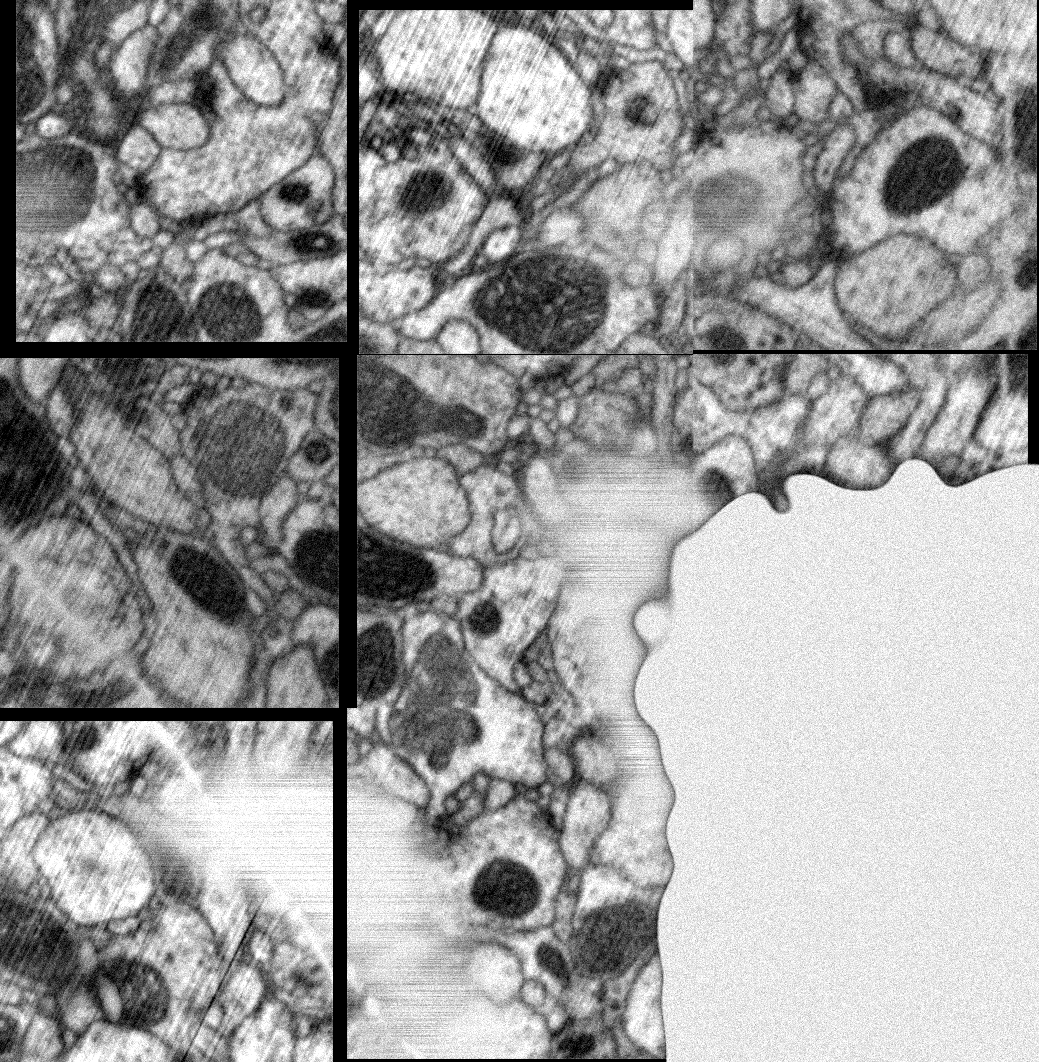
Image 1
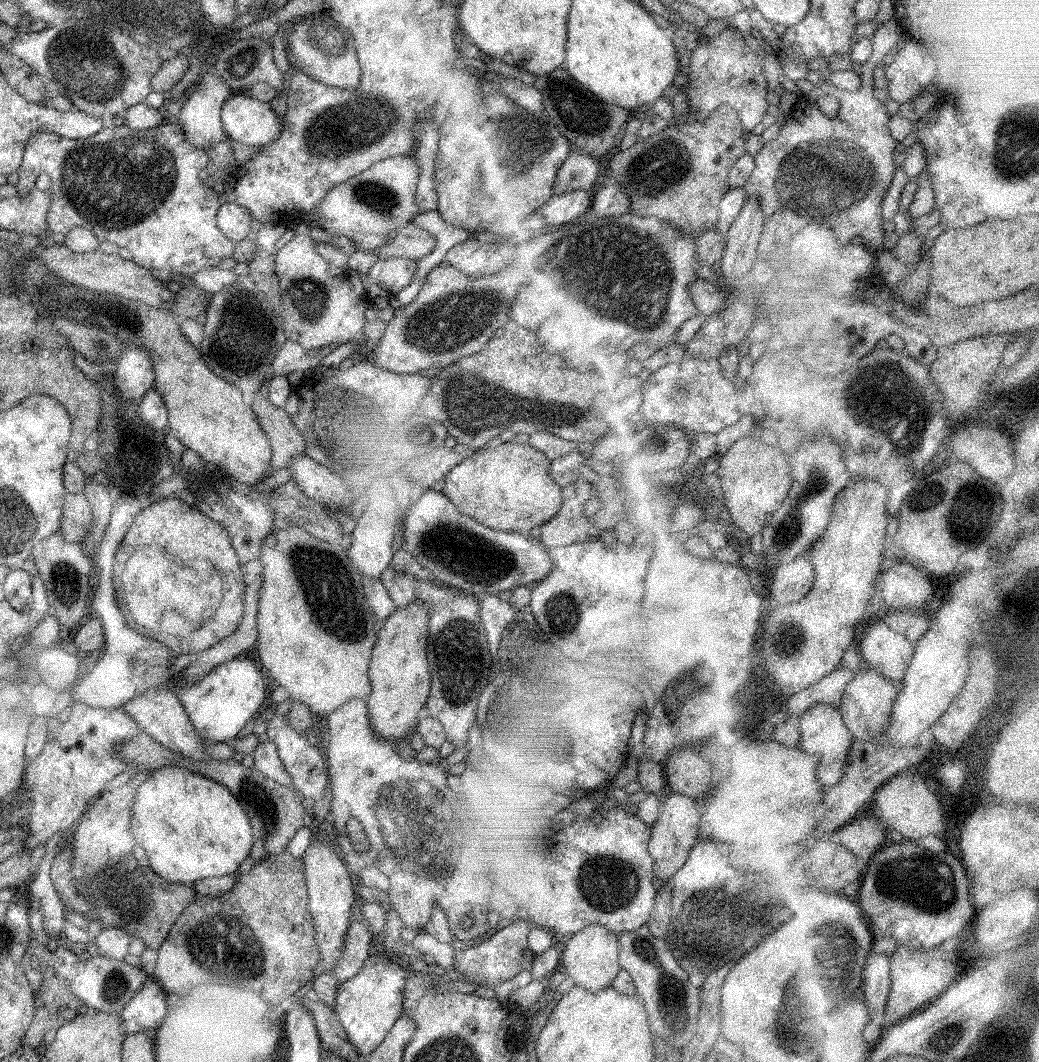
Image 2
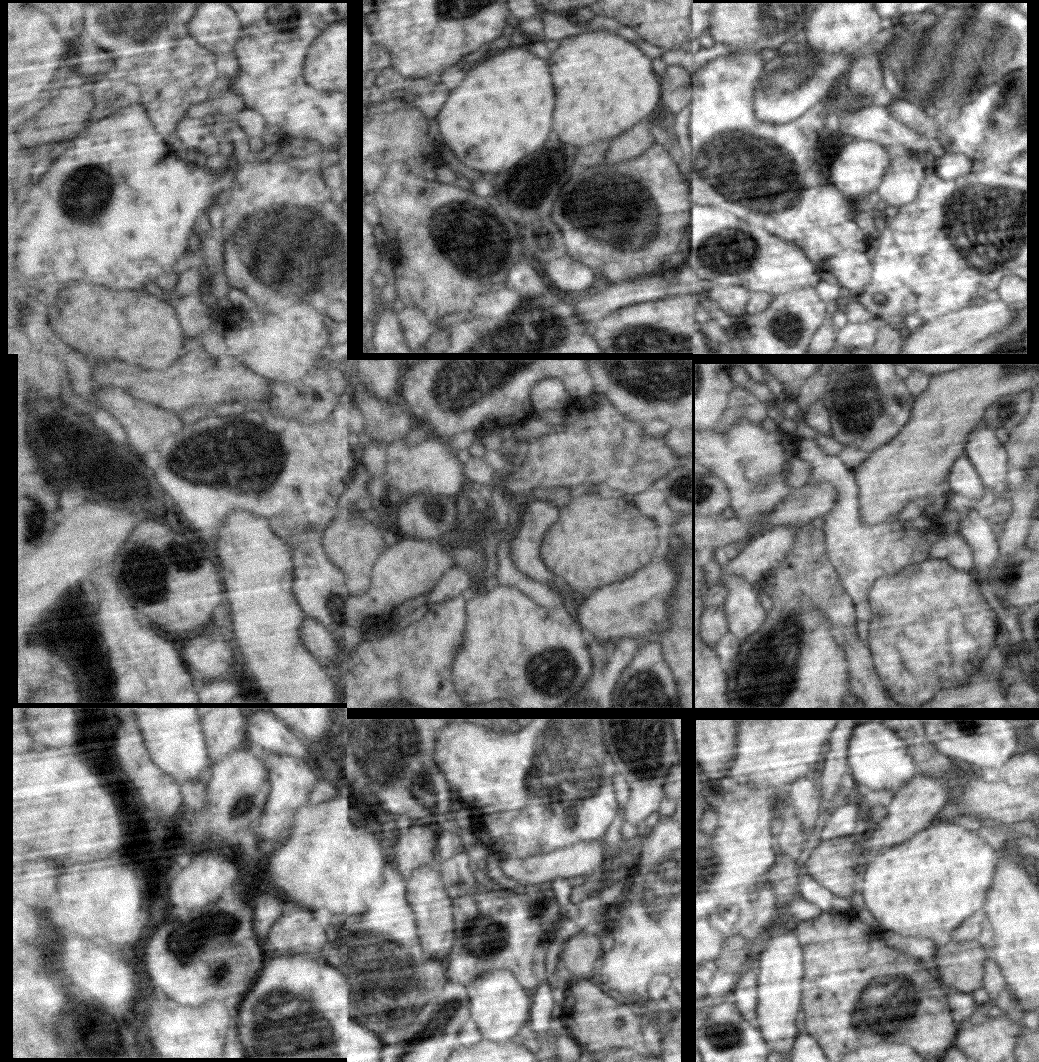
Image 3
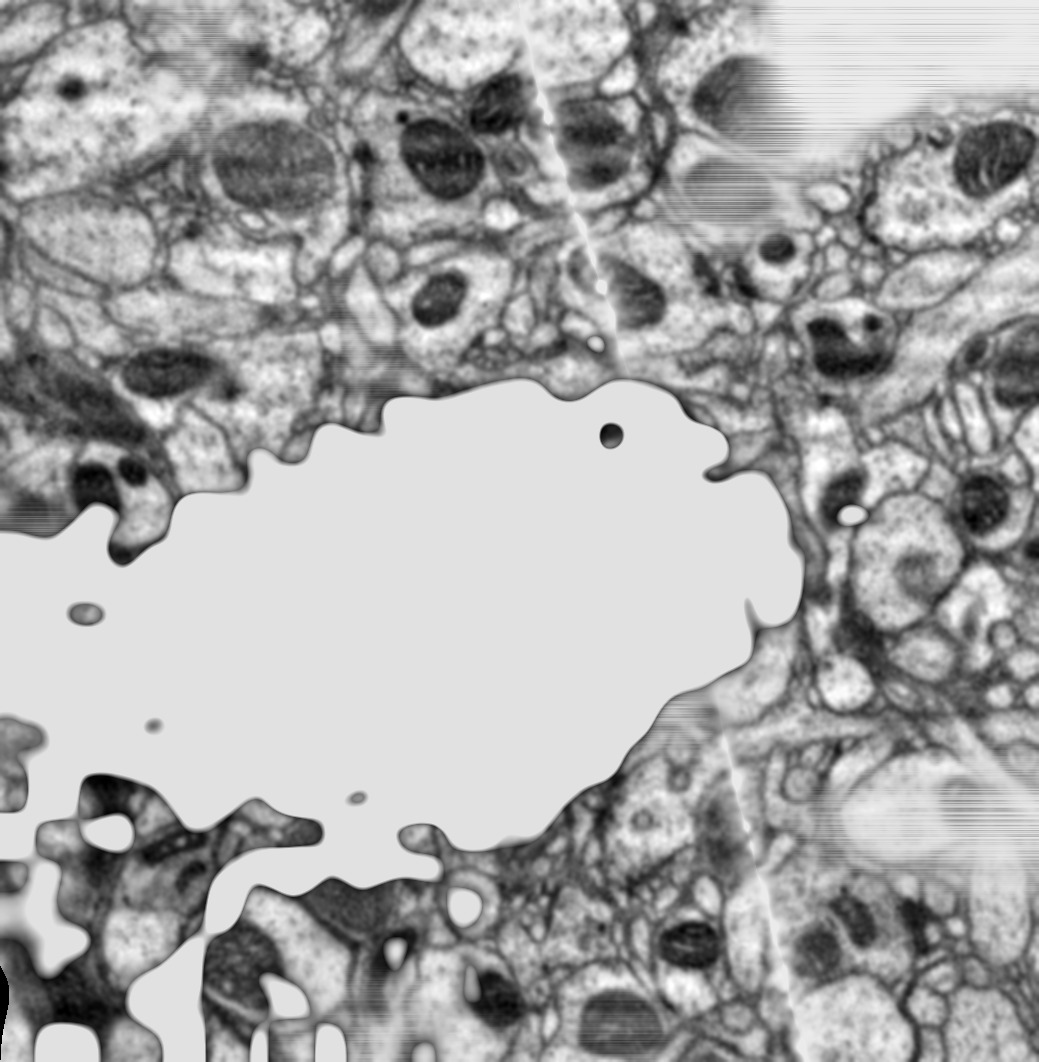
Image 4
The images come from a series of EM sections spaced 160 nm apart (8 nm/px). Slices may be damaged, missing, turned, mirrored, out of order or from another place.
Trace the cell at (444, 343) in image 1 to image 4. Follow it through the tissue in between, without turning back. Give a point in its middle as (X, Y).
(519, 316)

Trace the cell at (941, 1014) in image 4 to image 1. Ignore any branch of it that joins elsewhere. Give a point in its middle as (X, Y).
(44, 1044)

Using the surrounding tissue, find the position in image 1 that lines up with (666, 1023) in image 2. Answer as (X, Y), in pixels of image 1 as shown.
(576, 1029)

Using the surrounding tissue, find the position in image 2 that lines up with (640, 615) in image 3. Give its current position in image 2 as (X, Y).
(472, 564)

